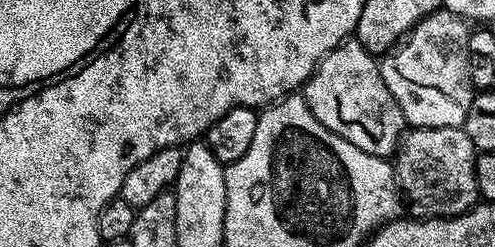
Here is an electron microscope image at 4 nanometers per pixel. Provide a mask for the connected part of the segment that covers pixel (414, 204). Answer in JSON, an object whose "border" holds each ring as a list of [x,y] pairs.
{"border":[[[411,127],[402,137],[396,153],[396,179],[409,215],[414,218],[459,216],[479,203],[476,186],[476,158],[472,138],[465,127]]]}

